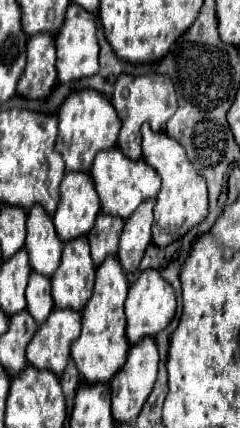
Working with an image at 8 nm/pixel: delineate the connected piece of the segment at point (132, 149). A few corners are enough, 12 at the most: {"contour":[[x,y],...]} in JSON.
{"contour":[[162,74],[120,76],[110,98],[122,130],[118,148],[142,156],[140,126],[154,132],[176,112]]}

